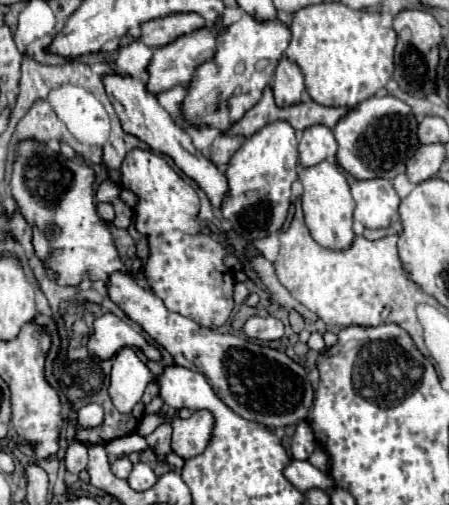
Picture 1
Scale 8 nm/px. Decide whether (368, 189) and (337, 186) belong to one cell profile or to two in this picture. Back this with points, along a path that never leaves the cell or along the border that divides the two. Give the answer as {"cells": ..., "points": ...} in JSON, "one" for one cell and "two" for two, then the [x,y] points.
{"cells":"two","points":[[351,182],[351,194],[356,204],[356,208],[354,211],[354,221],[356,223]]}

